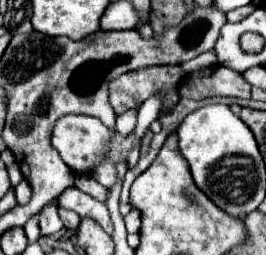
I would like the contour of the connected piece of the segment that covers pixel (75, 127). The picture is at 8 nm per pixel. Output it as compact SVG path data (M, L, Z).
M66 114L62 118L56 120L54 130L52 130L52 146L58 150L58 154L62 156L62 160L68 164L68 168L76 174L86 174L92 170L92 166L96 162L102 160L104 148L110 156L112 162L116 162L116 158L124 158L128 156L130 148L132 148L132 136L130 138L120 138L120 134L116 134L110 142L108 142L108 134L110 130L92 116L82 116L82 114Z

